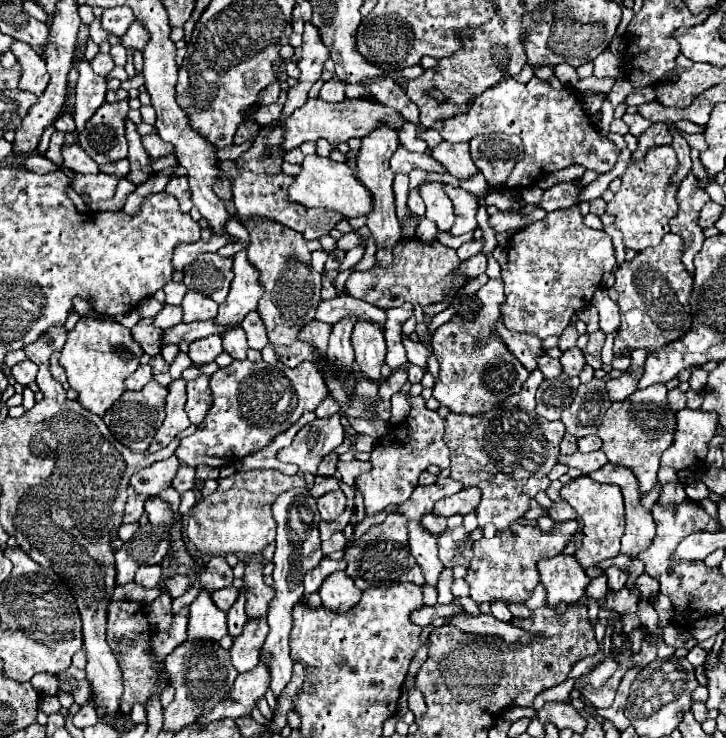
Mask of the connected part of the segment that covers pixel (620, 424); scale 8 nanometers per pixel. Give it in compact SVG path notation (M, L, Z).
M653 384L645 390L637 390L623 402L613 402L609 412L605 412L597 436L603 440L603 452L609 462L631 468L639 480L641 494L649 492L657 480L659 458L673 444L677 418L667 404L665 384Z

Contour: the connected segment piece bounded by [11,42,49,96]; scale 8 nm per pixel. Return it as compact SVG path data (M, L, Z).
M13 42L11 50L17 56L17 62L23 64L23 76L21 76L19 88L33 92L35 96L41 96L49 82L45 60L41 56L35 56L35 52L27 48L27 44L23 42Z

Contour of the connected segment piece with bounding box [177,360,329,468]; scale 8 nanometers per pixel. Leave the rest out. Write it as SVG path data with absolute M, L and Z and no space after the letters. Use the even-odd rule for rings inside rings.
M233 360L229 366L219 368L211 376L211 392L213 406L209 408L205 420L197 426L197 432L185 440L177 450L177 458L187 462L189 466L205 464L211 468L229 466L229 462L237 462L261 448L265 448L279 432L285 432L293 426L305 412L315 410L321 400L329 394L323 376L317 372L313 362L303 362L297 368L283 368L283 364L267 364L267 362L251 362L251 360Z

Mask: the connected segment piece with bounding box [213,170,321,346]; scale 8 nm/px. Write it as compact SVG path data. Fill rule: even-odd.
M221 170L219 180L213 184L213 192L227 204L227 212L231 212L231 218L239 220L249 230L247 258L261 272L265 294L259 300L257 312L261 314L261 320L267 328L269 342L273 346L289 346L297 340L299 328L303 328L303 324L311 322L315 316L315 308L321 300L321 274L311 268L311 252L307 250L307 240L303 238L303 234L269 218L241 220L233 204L231 186L231 174Z

